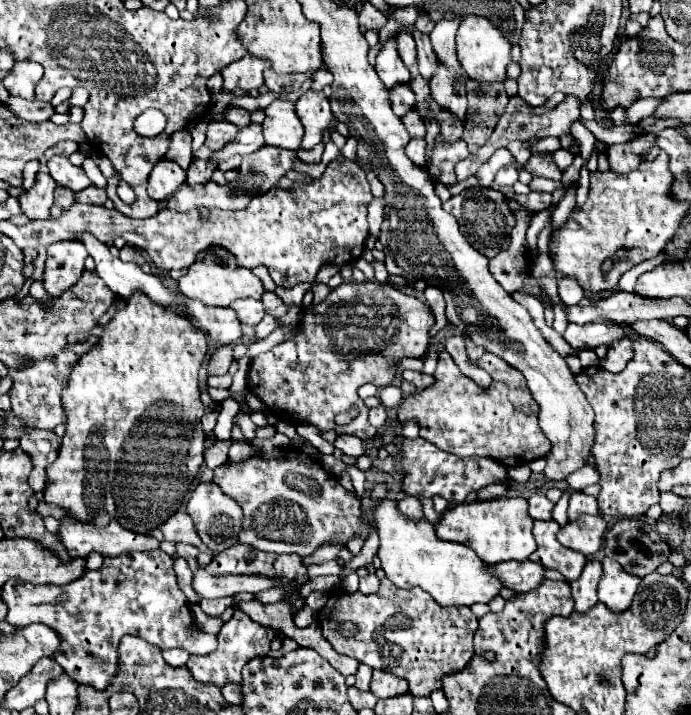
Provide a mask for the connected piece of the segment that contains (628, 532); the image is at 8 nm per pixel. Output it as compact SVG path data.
M642 518L634 520L618 520L604 538L604 554L612 560L616 560L626 572L636 576L646 576L654 572L660 564L664 564L670 556L670 546L660 538L660 534L654 530L652 524L648 524Z

